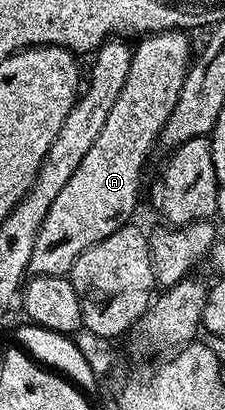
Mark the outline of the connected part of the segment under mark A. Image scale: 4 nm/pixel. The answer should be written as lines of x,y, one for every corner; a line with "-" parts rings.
163,30
138,39
131,56
125,88
117,96
105,128
93,140
93,148
85,152
85,160
77,164
77,172
69,176
69,184
61,188
57,200
49,208
31,257
32,275
66,275
71,265
93,244
105,240
113,232
132,221
131,213
139,202
139,185
151,149
156,149
159,133
173,112
183,91
185,76
193,61
191,42
182,30

